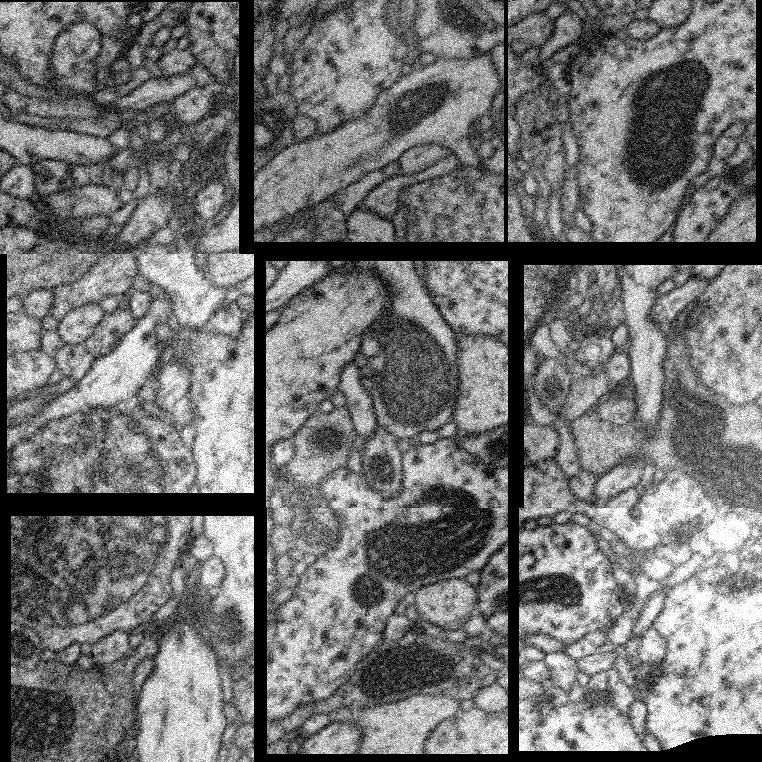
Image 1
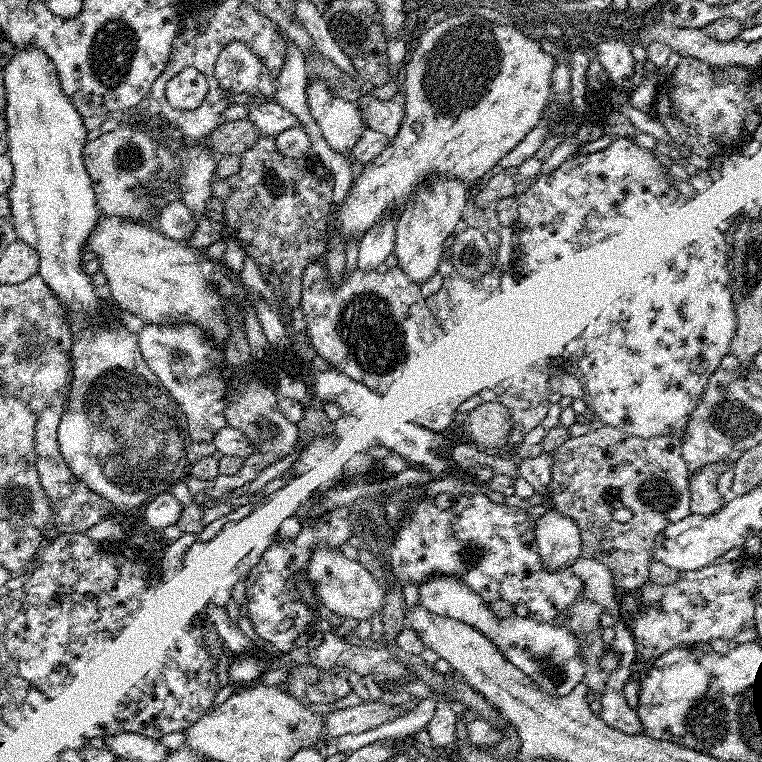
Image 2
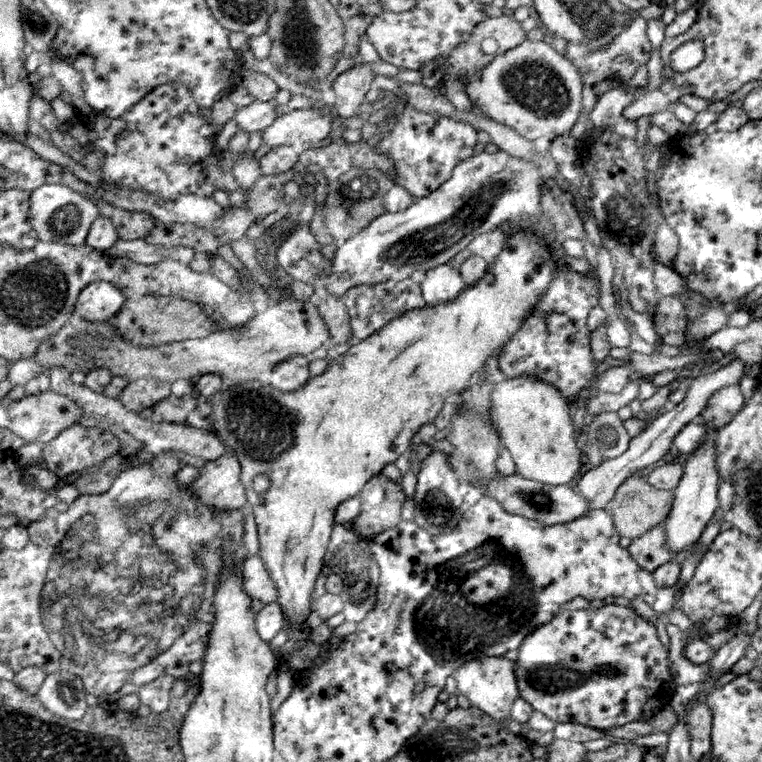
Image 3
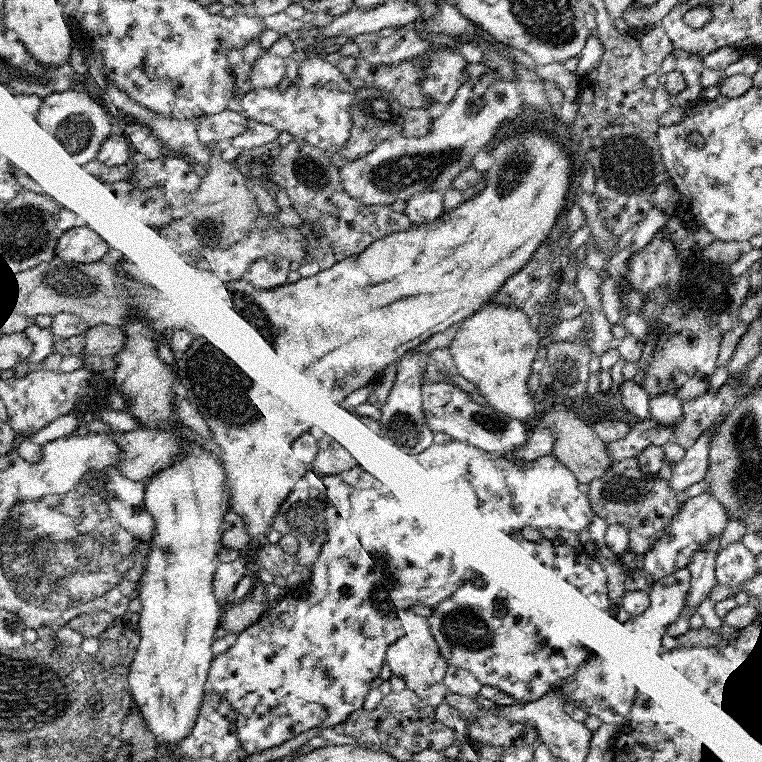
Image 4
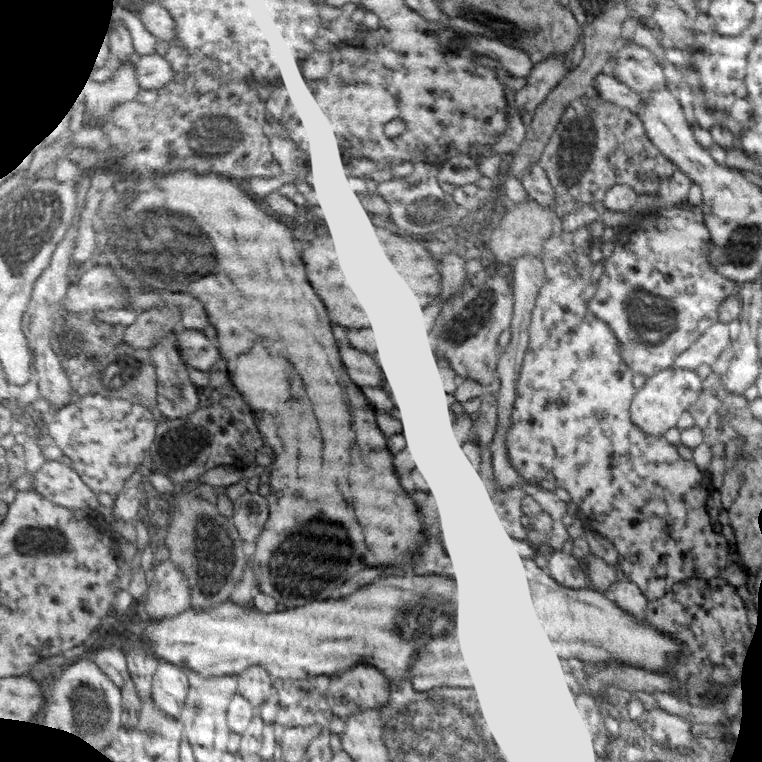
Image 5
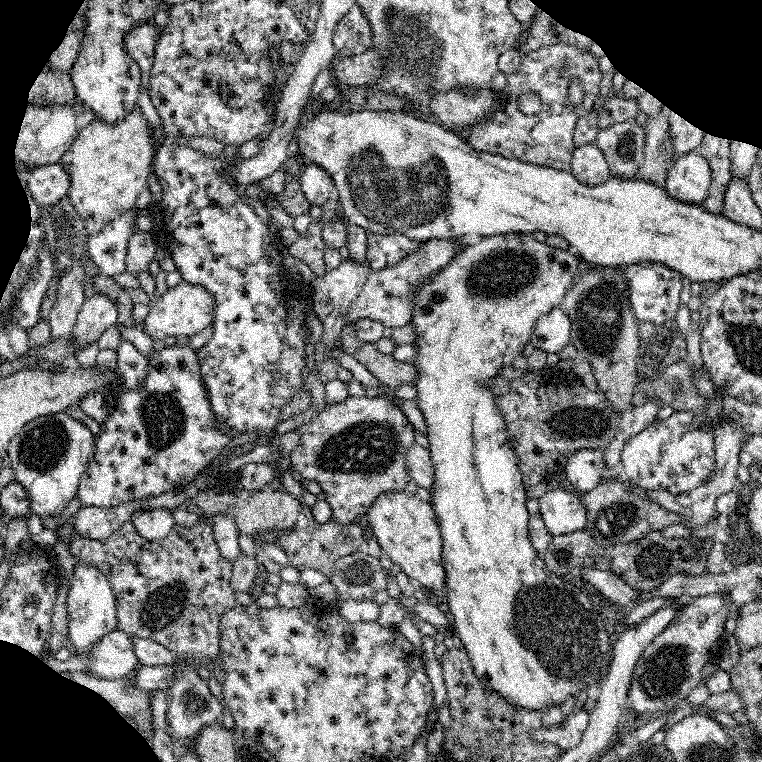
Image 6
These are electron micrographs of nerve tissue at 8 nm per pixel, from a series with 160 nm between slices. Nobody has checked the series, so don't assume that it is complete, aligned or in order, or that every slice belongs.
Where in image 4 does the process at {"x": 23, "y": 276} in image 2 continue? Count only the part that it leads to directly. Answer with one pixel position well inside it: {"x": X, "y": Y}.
{"x": 102, "y": 340}

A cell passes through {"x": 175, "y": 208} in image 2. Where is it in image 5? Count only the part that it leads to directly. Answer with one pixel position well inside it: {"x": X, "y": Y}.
{"x": 250, "y": 513}

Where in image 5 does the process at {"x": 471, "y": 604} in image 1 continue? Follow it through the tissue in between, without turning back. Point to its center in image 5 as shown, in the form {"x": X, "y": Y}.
{"x": 657, "y": 408}

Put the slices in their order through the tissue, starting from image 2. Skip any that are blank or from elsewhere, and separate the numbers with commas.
2, 6, 5, 4, 3, 1

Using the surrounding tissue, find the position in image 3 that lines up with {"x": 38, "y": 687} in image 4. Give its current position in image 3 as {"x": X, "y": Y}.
{"x": 97, "y": 756}

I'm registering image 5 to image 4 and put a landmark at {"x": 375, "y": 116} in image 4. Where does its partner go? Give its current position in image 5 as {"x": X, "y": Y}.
{"x": 117, "y": 389}

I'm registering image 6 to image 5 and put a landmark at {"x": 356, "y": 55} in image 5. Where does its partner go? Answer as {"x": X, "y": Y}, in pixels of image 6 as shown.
{"x": 358, "y": 743}

